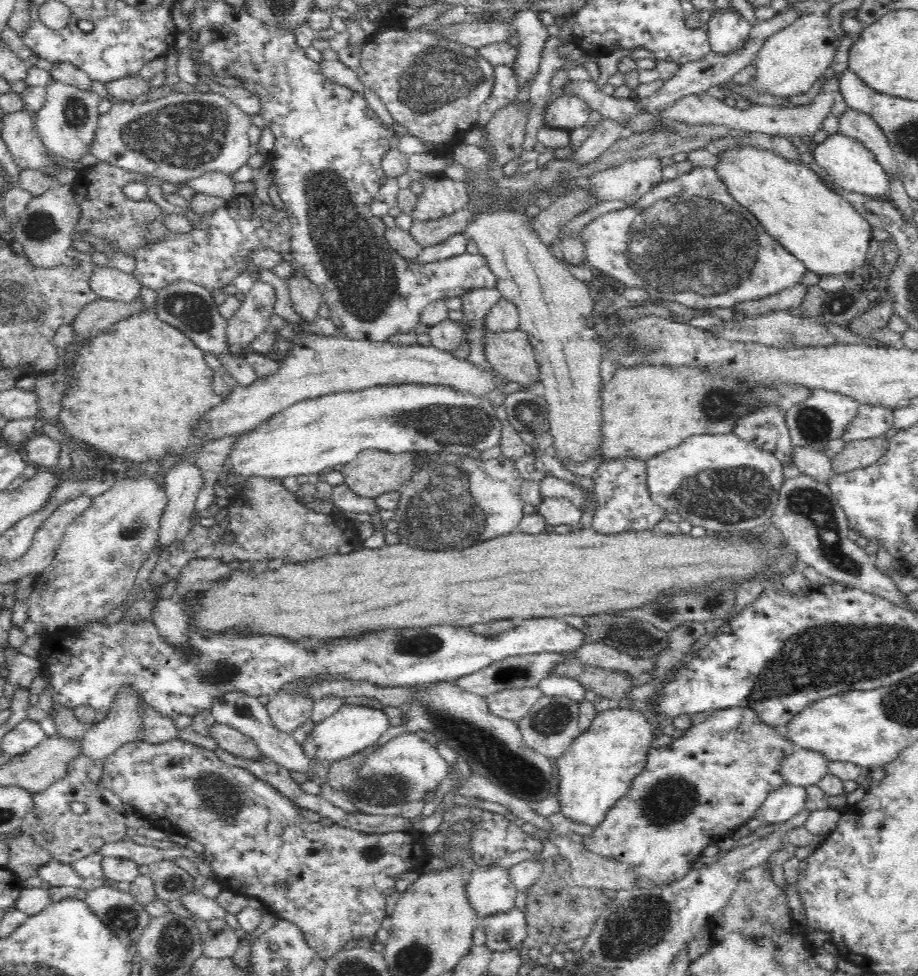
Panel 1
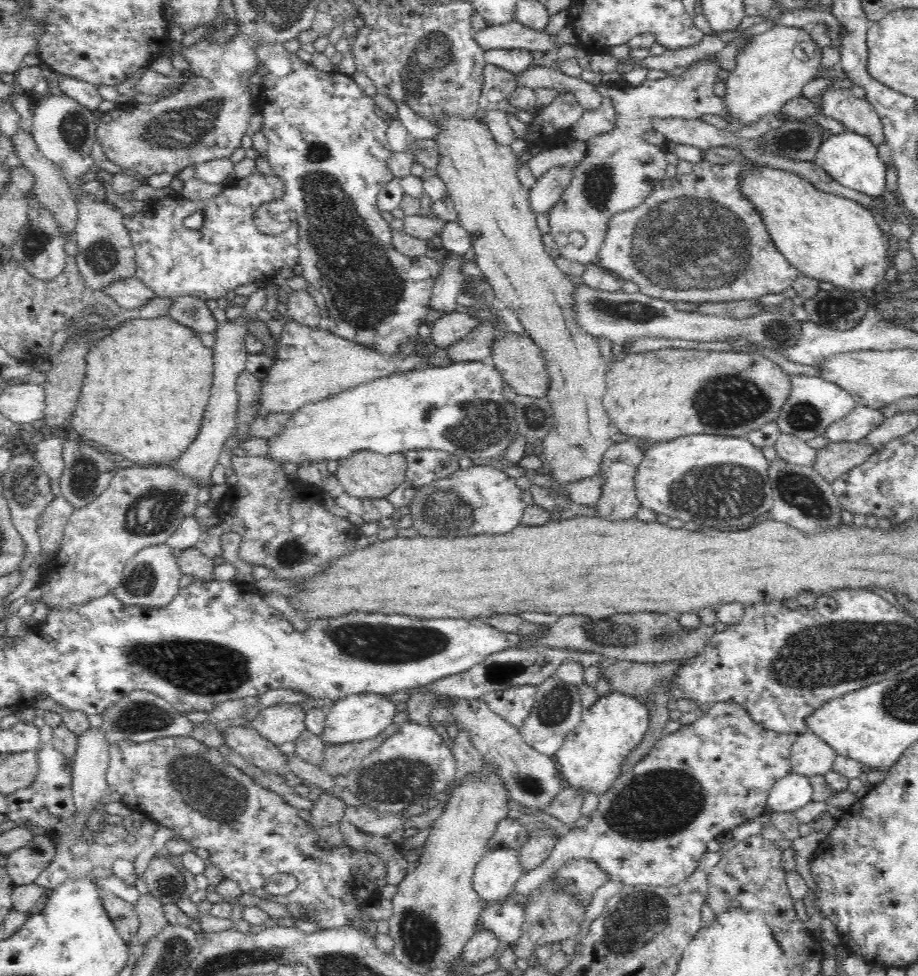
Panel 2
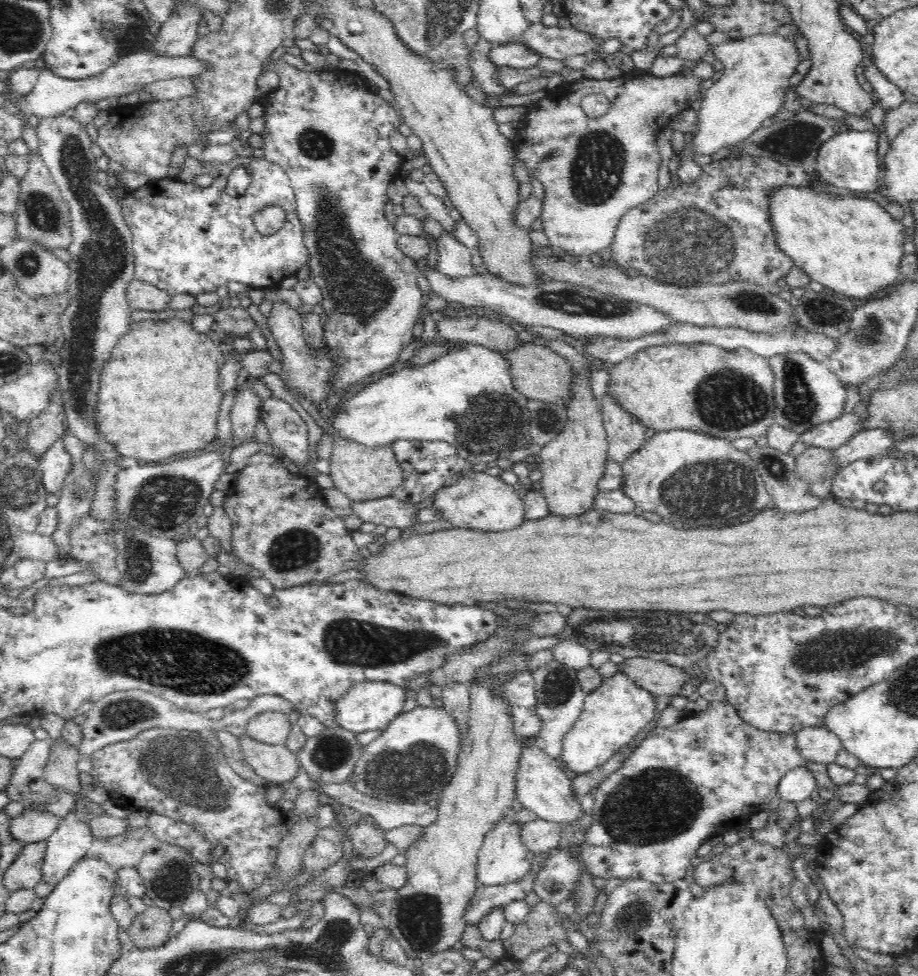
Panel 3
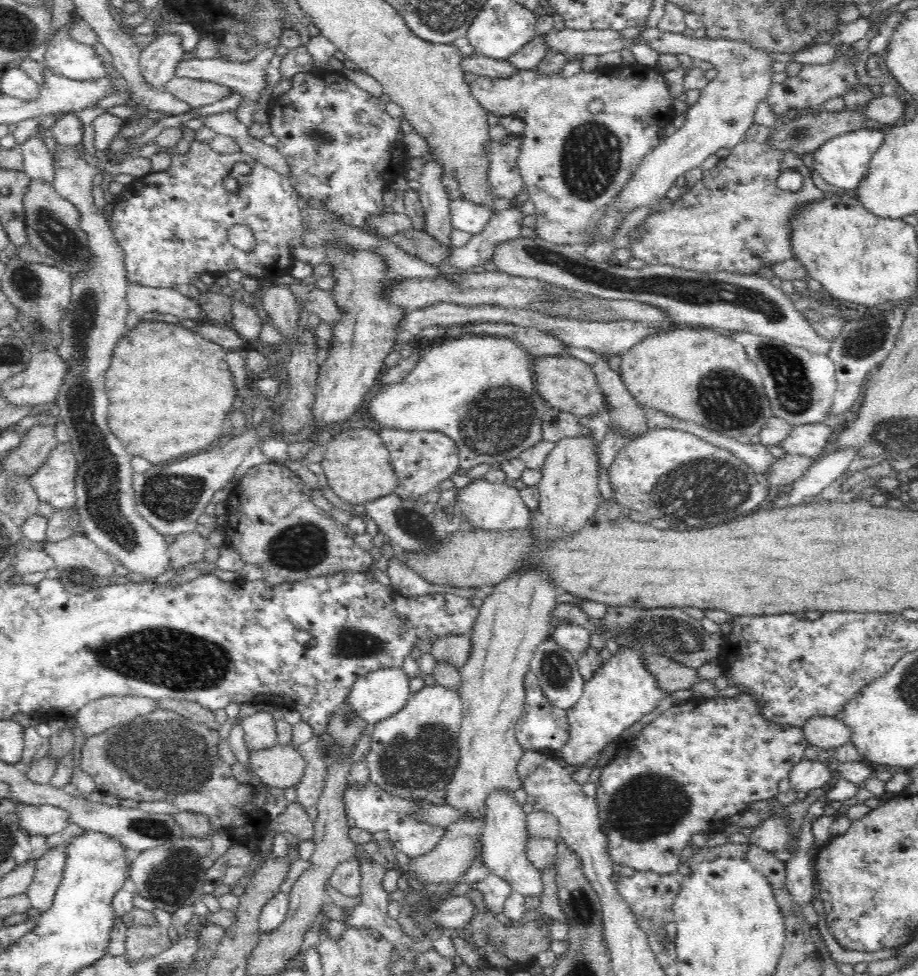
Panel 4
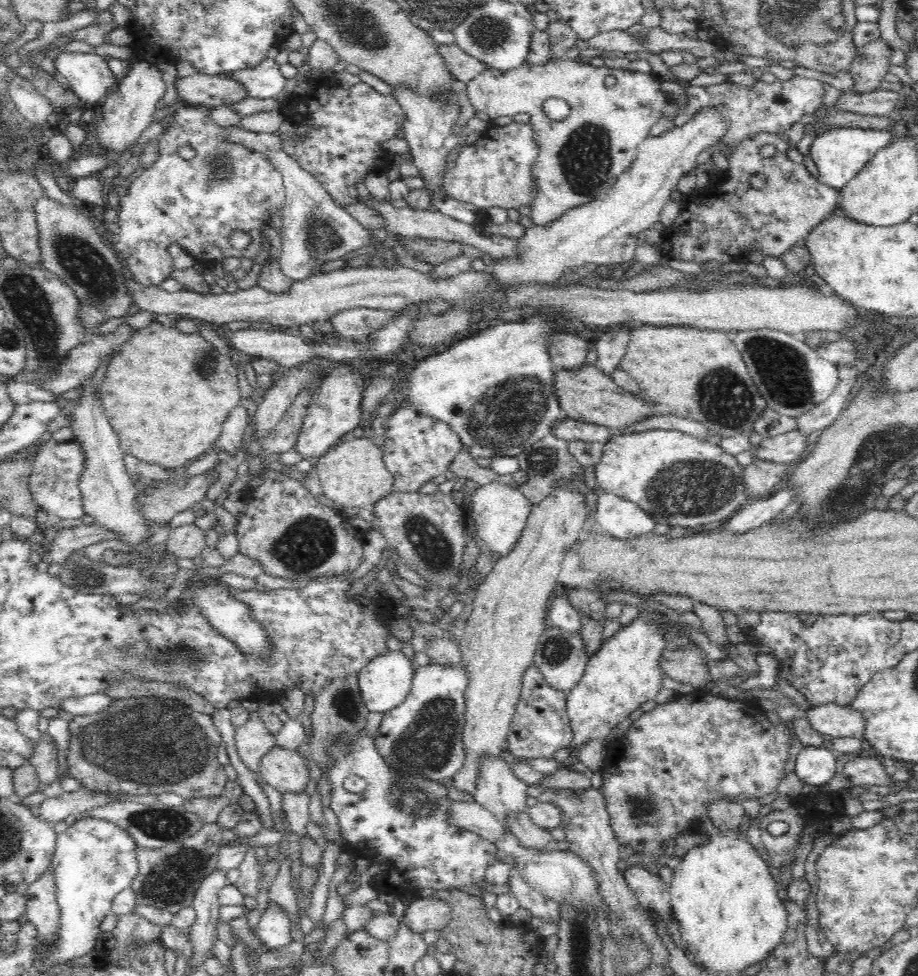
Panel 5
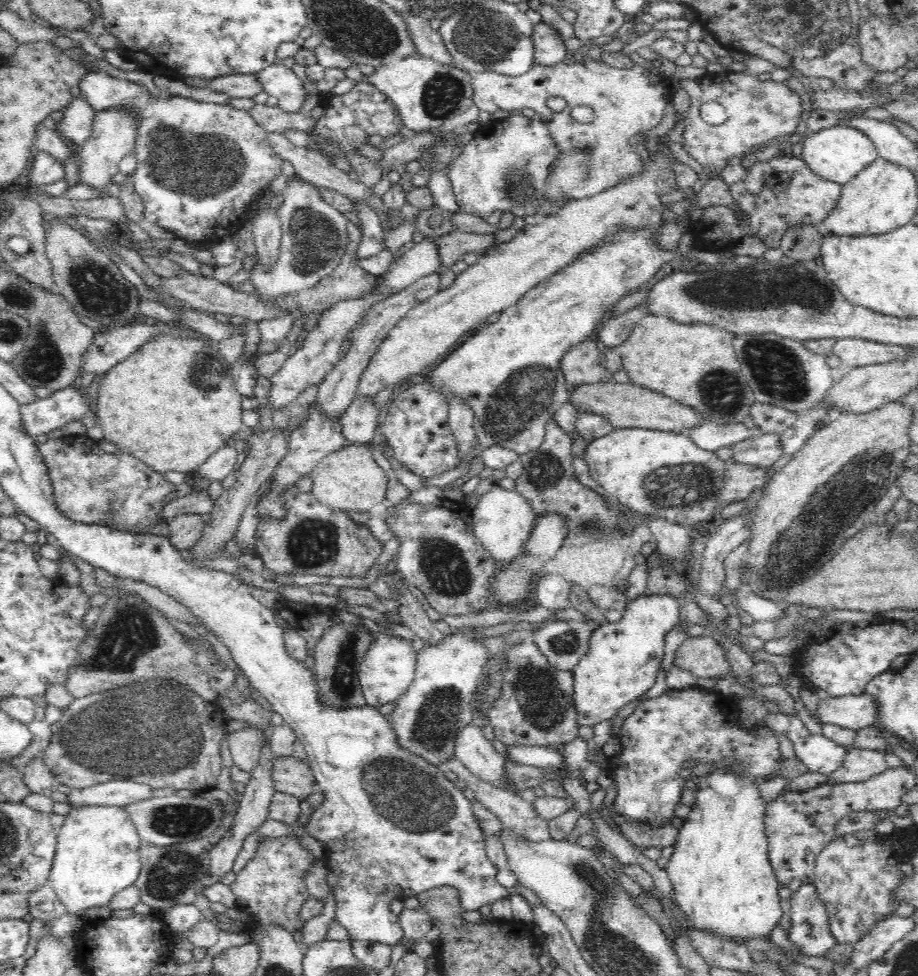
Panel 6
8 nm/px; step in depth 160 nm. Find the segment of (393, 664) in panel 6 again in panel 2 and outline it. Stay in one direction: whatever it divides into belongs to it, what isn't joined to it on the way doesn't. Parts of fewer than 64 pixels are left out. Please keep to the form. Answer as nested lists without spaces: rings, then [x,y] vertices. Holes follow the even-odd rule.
[[[360,694],[344,699],[338,699],[327,713],[324,730],[321,732],[325,744],[352,744],[384,735],[392,724],[392,718],[397,712],[396,703],[383,695]]]

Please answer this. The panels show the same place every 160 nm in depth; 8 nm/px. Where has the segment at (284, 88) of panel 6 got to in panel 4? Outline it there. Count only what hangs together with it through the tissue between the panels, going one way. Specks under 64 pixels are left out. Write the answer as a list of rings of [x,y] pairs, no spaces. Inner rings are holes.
[[[275,41],[274,46],[266,48],[266,50],[255,53],[250,61],[229,61],[228,58],[191,58],[188,60],[181,60],[175,68],[175,75],[180,78],[191,78],[192,80],[202,80],[214,84],[226,86],[232,92],[240,94],[240,103],[234,110],[236,117],[246,128],[252,126],[254,122],[254,111],[260,107],[259,99],[262,92],[266,90],[266,72],[268,65],[274,52],[280,48],[280,42]]]

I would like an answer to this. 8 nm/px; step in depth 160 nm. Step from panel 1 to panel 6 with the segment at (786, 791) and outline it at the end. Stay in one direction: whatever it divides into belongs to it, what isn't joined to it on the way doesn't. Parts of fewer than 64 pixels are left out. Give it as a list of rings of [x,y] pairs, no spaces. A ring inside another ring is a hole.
[[[768,711],[763,722],[793,742],[794,758],[804,765],[806,771],[826,776],[842,767],[847,754],[845,747],[838,746],[823,734],[810,733],[795,714],[790,716],[782,711]]]

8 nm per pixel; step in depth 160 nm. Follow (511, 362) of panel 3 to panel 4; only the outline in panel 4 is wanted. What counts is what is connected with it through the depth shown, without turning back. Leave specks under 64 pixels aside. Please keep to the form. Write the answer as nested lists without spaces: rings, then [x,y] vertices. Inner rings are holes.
[[[542,355],[532,356],[531,375],[533,390],[537,396],[547,403],[548,407],[568,411],[578,416],[594,416],[600,411],[606,412],[605,400],[601,396],[600,387],[597,385],[593,367],[584,361],[571,356],[564,355]]]

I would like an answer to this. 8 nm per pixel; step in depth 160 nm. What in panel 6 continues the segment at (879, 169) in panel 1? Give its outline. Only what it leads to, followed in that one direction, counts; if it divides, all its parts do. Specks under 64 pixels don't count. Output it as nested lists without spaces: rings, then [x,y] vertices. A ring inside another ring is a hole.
[[[844,124],[821,129],[818,133],[808,133],[803,145],[802,160],[814,174],[824,181],[834,182],[840,186],[846,185],[879,157],[876,144],[864,131]]]

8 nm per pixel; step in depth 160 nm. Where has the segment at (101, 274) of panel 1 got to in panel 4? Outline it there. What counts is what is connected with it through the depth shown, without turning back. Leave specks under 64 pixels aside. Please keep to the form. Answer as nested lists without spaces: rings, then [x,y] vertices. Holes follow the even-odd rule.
[[[132,283],[128,290],[128,317],[139,317],[145,312],[172,314],[193,324],[202,317],[197,300],[188,298],[176,289],[153,288]]]

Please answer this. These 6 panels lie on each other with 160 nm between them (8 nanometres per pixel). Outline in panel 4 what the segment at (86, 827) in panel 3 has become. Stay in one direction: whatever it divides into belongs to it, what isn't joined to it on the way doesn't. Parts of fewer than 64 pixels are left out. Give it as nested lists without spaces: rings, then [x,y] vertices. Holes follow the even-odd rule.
[[[65,837],[58,846],[52,846],[37,860],[34,882],[26,894],[32,907],[42,912],[52,906],[54,896],[63,878],[68,858],[69,837]]]

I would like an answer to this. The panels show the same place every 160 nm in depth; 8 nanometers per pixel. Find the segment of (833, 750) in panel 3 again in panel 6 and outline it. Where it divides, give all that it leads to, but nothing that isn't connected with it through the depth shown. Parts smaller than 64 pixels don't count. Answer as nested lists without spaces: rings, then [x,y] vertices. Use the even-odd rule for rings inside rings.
[[[866,692],[856,697],[830,697],[818,702],[817,713],[822,724],[833,724],[858,732],[872,726],[877,719],[874,699]]]

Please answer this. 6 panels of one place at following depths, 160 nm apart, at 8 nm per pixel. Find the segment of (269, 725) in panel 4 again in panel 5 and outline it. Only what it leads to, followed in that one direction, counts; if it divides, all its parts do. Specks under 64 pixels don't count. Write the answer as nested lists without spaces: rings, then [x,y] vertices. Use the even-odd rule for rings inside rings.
[[[260,711],[250,712],[244,726],[236,728],[235,746],[242,763],[259,775],[262,756],[276,746],[276,736],[266,727]]]

